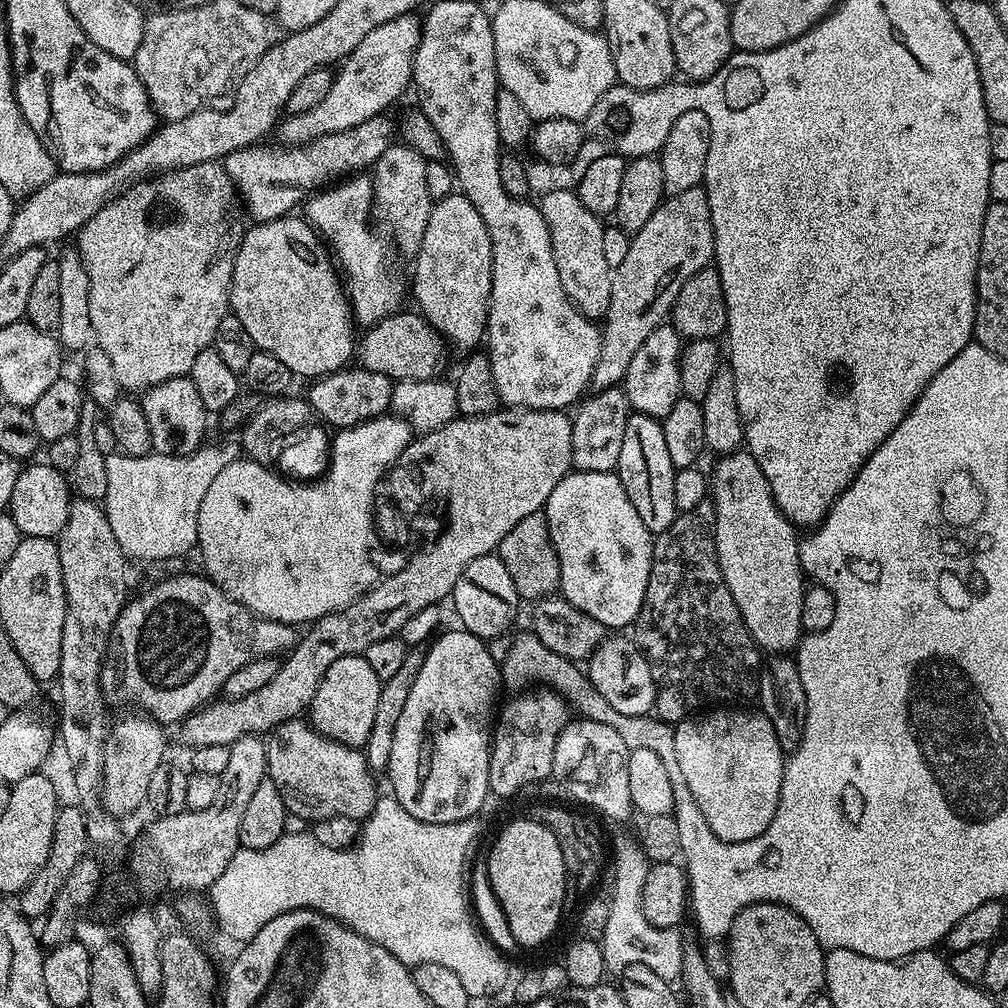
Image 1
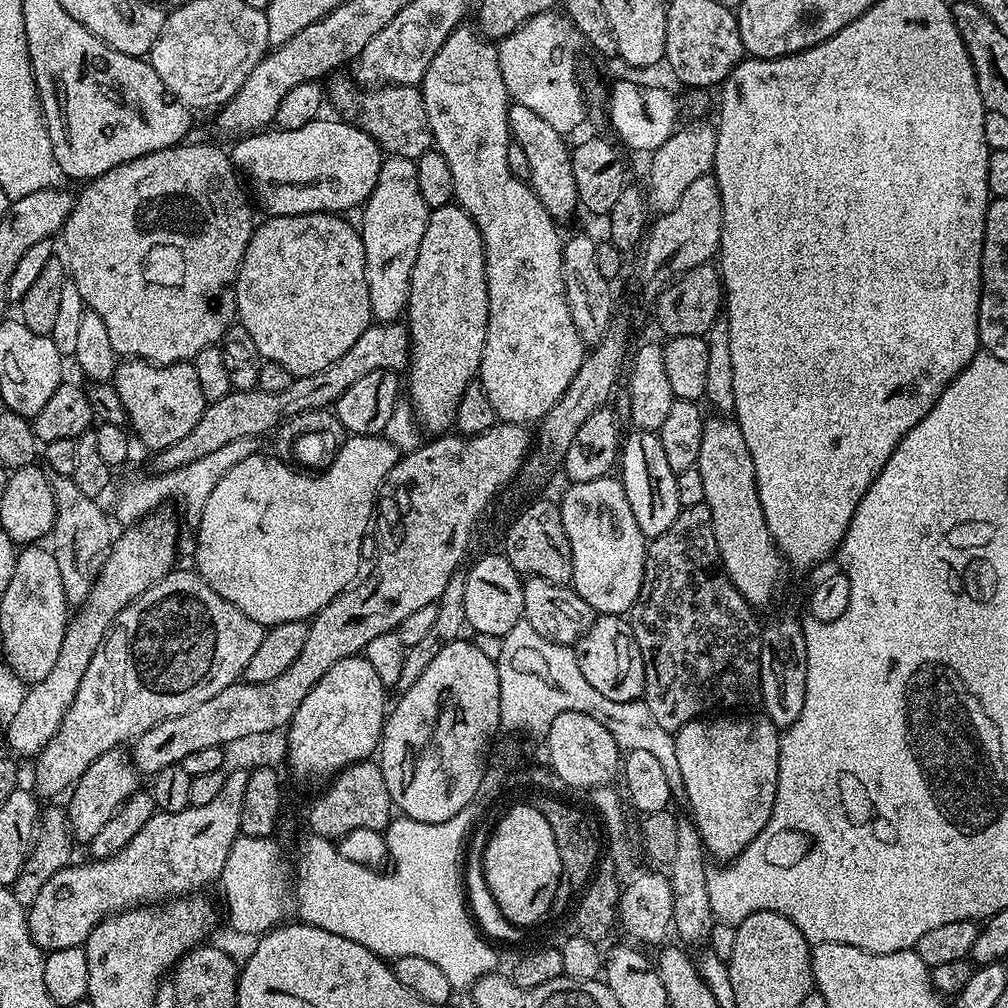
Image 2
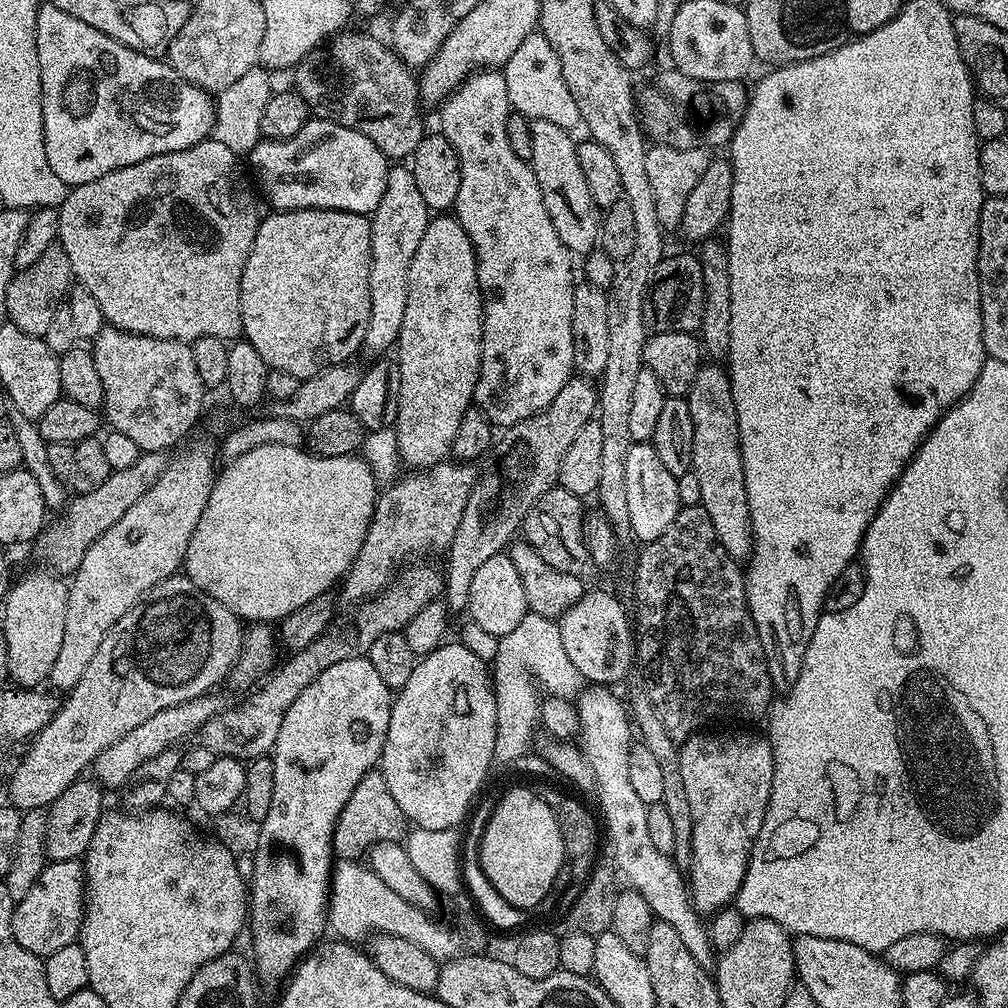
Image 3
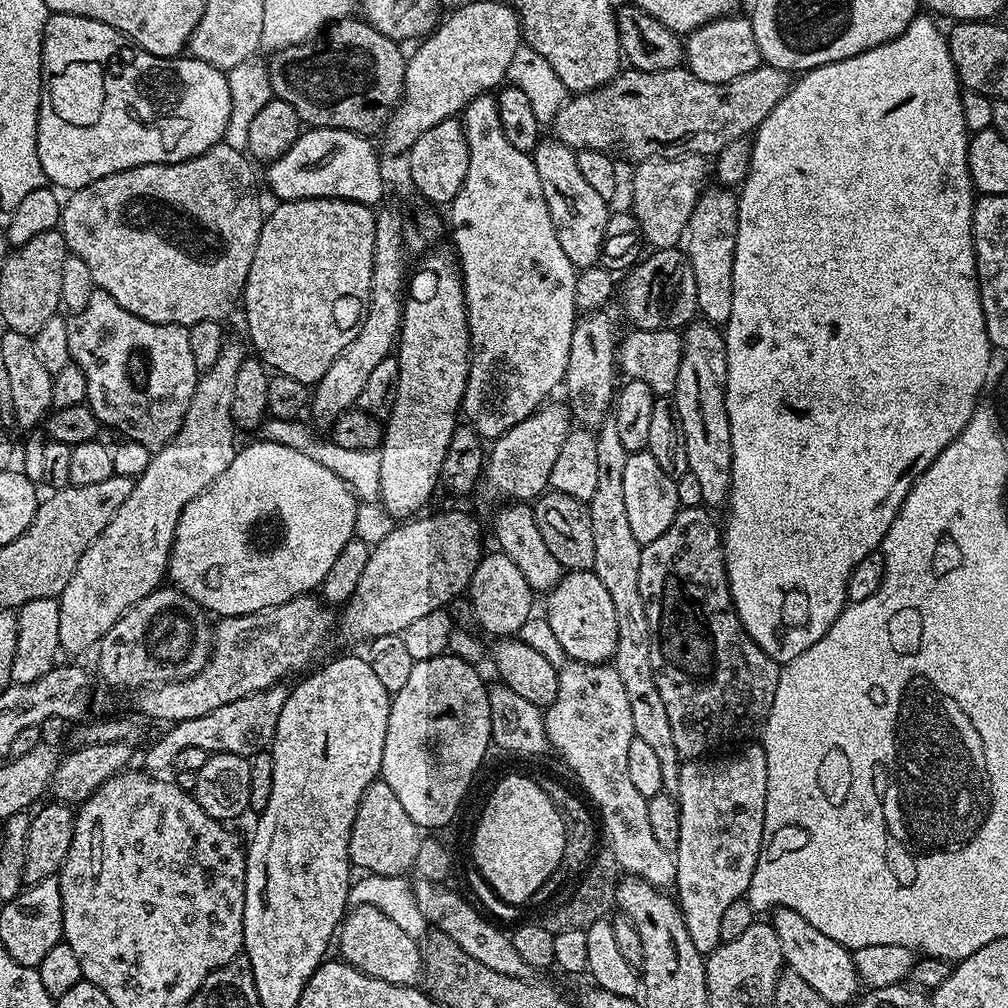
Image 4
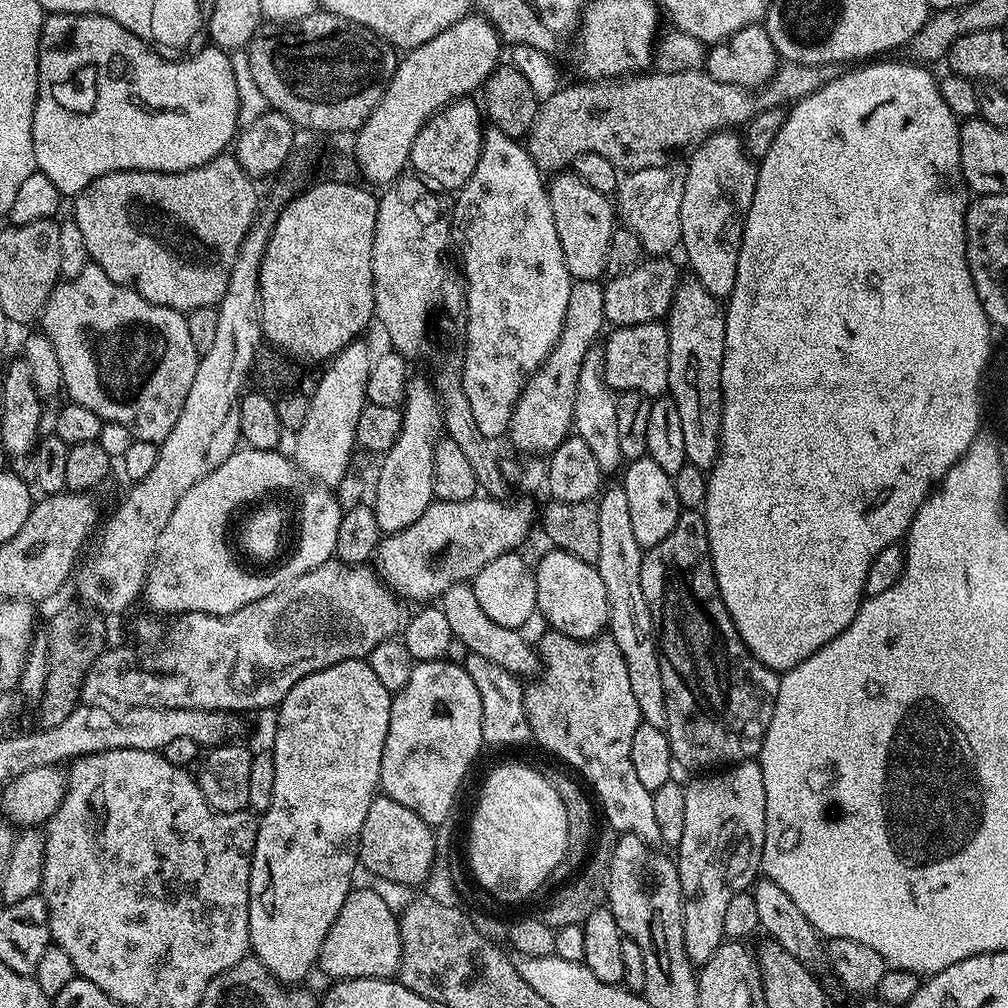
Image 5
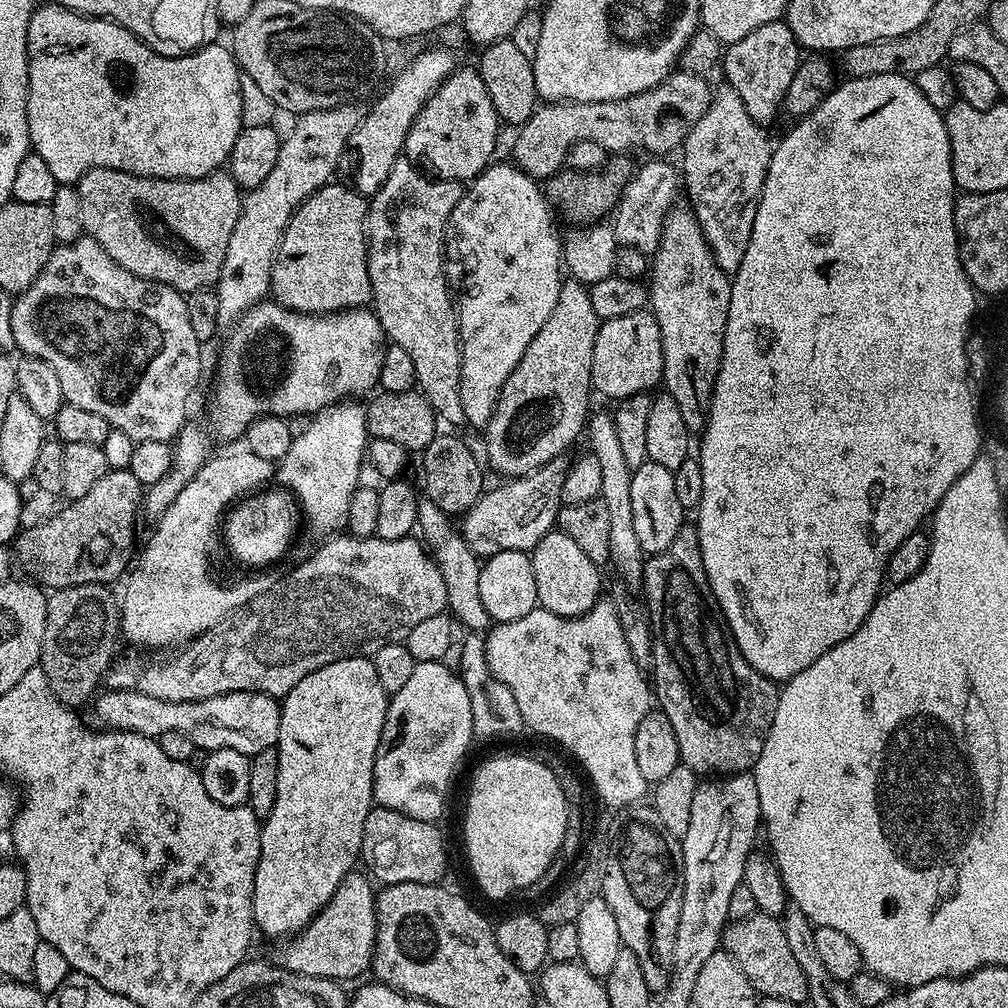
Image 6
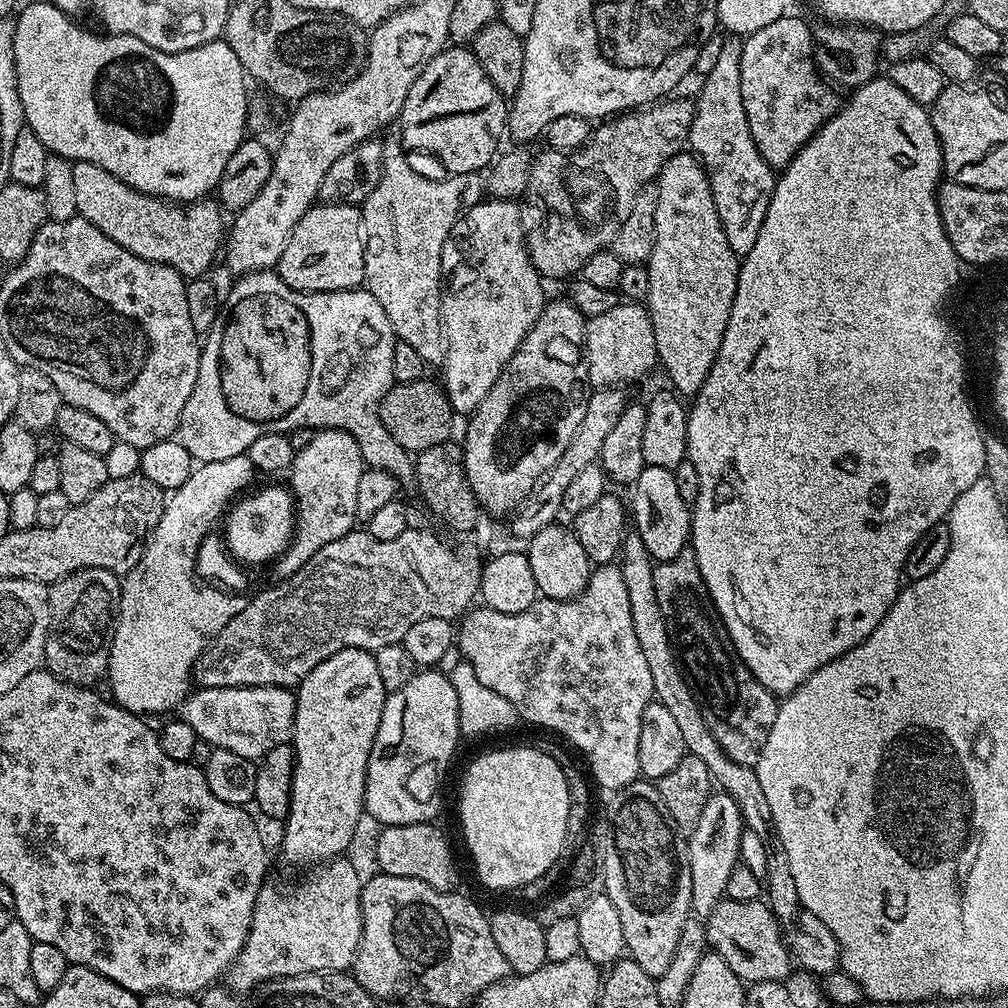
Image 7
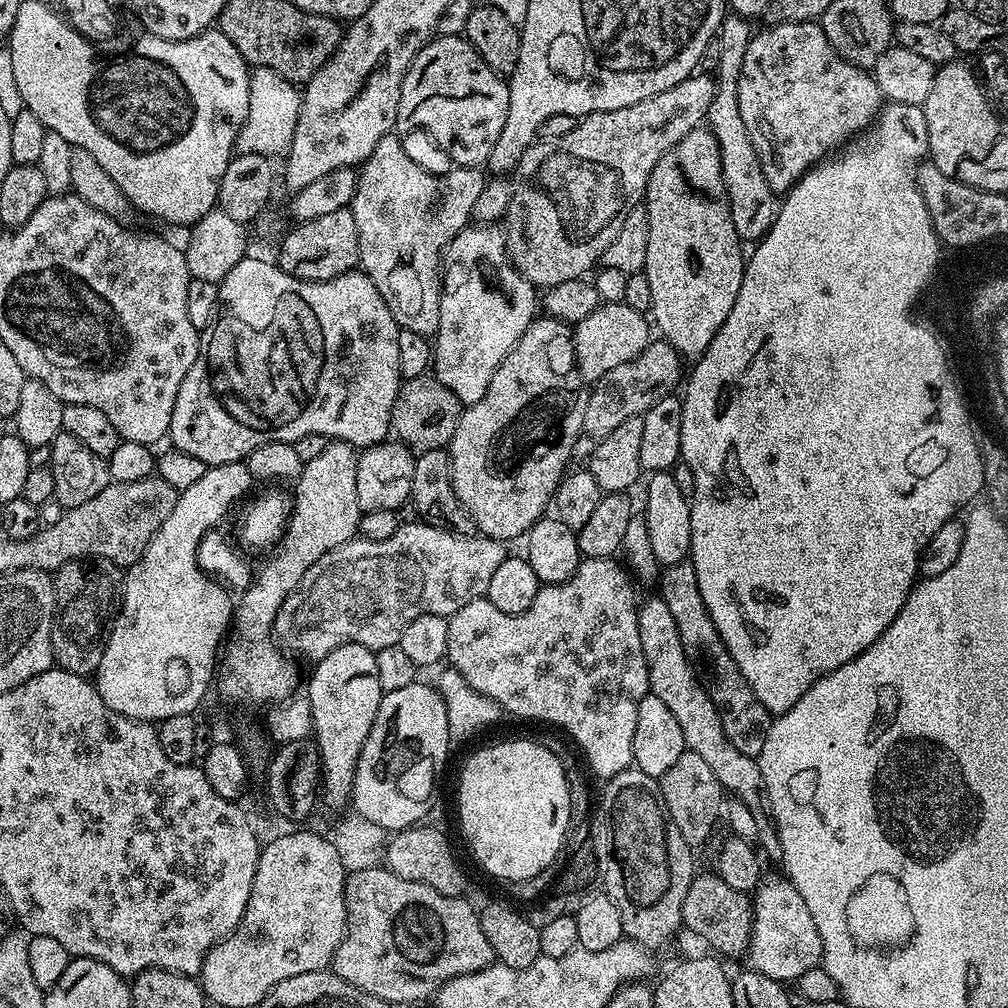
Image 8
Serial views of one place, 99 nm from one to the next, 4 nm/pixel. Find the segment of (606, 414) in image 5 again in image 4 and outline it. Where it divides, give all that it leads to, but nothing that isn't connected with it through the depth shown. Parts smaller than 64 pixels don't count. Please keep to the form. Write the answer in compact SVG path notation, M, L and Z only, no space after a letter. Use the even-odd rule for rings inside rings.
M597 310L581 315L574 326L574 334L570 334L570 358L564 375L563 391L568 391L566 403L572 411L572 419L577 425L589 430L599 429L609 419L614 408L614 399L618 393L618 340L612 334L612 320L607 311Z

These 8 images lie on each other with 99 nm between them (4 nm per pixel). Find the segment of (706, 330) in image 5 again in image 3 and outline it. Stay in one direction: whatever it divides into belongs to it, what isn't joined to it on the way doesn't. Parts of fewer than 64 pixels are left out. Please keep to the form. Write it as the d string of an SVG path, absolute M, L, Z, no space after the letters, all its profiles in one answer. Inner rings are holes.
M705 363L698 370L694 382L686 397L690 406L690 422L694 422L694 446L692 447L692 473L698 478L701 487L700 507L710 514L710 522L714 522L714 534L718 534L718 542L731 554L733 560L744 562L752 554L752 523L749 506L744 489L744 471L742 470L742 450L738 434L738 414L734 410L734 394L732 380L727 371L719 363Z

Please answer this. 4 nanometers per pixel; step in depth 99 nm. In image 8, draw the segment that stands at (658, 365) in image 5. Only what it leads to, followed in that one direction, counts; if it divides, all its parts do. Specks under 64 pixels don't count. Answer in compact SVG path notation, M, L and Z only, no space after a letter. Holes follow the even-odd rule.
M602 302L586 318L574 325L574 350L576 351L576 370L581 380L595 382L601 380L614 366L622 366L622 362L630 362L646 350L650 343L650 320L645 313L634 310L623 302Z

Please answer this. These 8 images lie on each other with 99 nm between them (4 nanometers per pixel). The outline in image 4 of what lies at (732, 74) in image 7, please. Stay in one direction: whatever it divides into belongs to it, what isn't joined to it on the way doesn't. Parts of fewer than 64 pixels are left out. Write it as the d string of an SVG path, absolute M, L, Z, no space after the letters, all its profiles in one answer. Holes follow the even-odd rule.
M724 186L707 189L694 206L686 233L688 261L694 270L694 282L698 286L698 312L707 323L727 325L734 294L734 246L738 230L737 193Z

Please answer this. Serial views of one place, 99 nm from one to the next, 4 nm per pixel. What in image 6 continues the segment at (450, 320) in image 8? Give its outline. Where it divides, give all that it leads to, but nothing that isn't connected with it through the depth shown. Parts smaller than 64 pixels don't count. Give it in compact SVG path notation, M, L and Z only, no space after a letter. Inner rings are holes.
M493 162L467 185L464 196L448 219L450 252L460 259L464 289L458 292L458 343L460 346L460 389L467 427L483 430L494 414L506 378L518 366L526 346L546 326L546 318L558 302L562 283L562 240L556 237L552 212L540 193L541 185L515 163Z

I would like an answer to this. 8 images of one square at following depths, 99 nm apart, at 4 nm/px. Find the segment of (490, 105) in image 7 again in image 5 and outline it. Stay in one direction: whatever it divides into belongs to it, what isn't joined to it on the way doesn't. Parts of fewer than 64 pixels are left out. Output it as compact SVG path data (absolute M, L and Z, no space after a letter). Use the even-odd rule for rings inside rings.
M461 98L447 104L445 108L441 108L431 116L426 126L418 130L418 138L414 138L411 167L437 189L463 188L466 182L470 182L470 174L474 174L474 166L478 166L486 124L482 119L481 105L477 101L475 104L474 101L475 99L472 98Z

